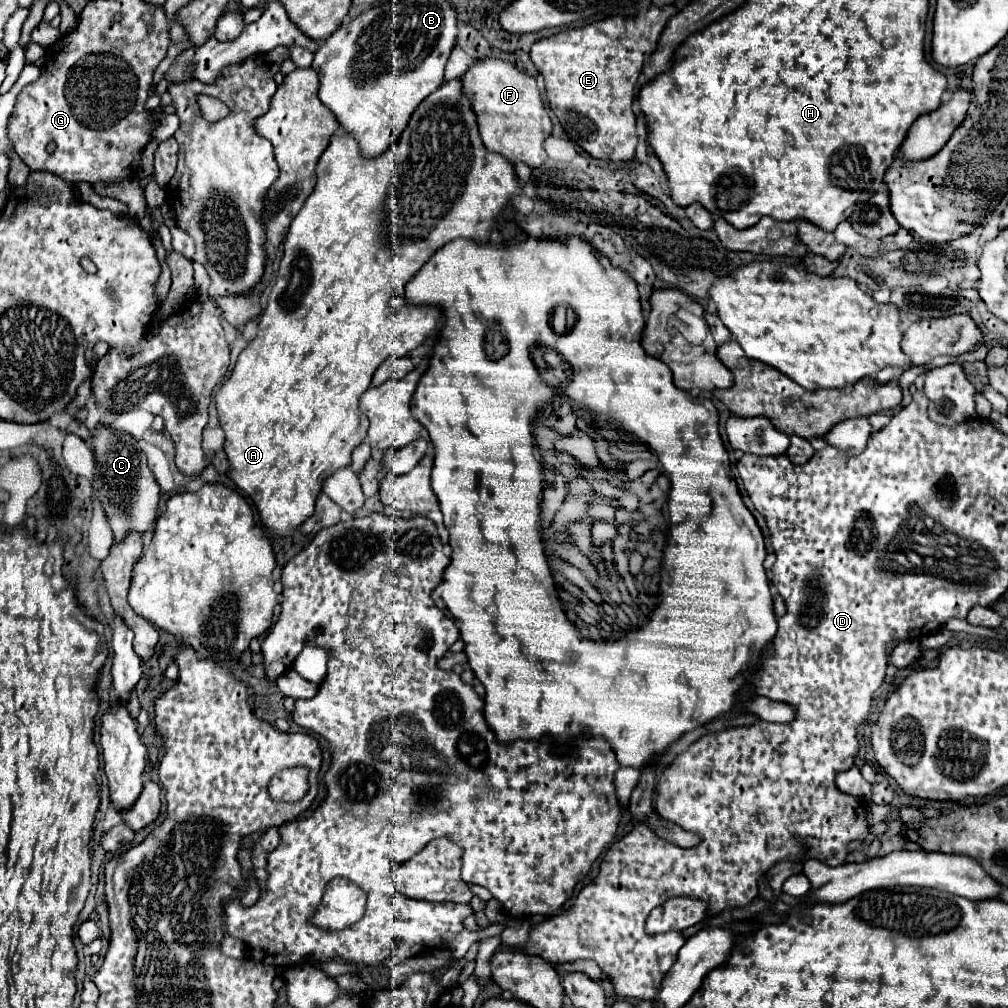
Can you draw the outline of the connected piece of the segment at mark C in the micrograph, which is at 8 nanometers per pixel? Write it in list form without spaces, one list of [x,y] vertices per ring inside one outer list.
[[[108,425],[100,427],[94,437],[94,463],[96,477],[102,481],[102,489],[98,493],[98,501],[110,521],[110,529],[114,533],[114,541],[124,541],[130,531],[146,533],[154,529],[158,519],[158,501],[160,501],[160,485],[148,467],[146,455],[140,451],[138,441],[128,433],[110,431]]]

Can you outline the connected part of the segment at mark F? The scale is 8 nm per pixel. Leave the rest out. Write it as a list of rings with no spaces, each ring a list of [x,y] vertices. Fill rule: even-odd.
[[[480,57],[462,77],[462,93],[470,101],[470,109],[476,113],[478,131],[488,151],[504,155],[508,161],[524,161],[528,167],[538,167],[546,161],[542,147],[544,139],[552,131],[550,117],[544,109],[536,79],[518,71],[512,63]]]

